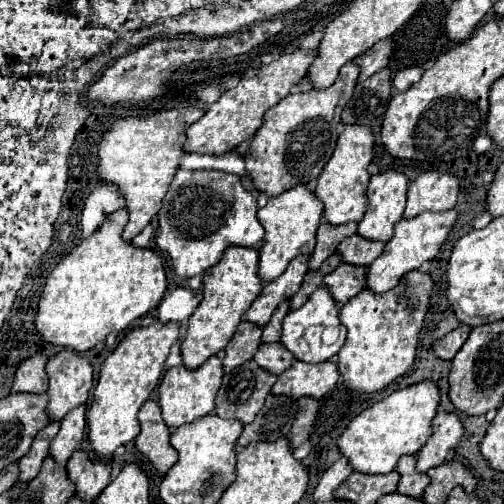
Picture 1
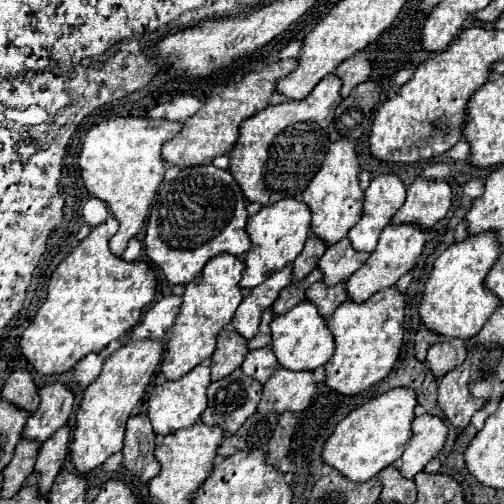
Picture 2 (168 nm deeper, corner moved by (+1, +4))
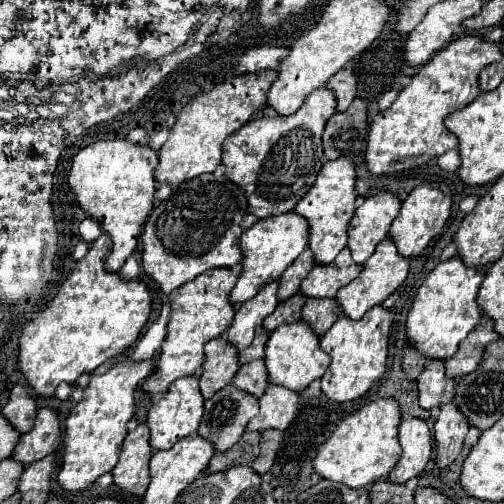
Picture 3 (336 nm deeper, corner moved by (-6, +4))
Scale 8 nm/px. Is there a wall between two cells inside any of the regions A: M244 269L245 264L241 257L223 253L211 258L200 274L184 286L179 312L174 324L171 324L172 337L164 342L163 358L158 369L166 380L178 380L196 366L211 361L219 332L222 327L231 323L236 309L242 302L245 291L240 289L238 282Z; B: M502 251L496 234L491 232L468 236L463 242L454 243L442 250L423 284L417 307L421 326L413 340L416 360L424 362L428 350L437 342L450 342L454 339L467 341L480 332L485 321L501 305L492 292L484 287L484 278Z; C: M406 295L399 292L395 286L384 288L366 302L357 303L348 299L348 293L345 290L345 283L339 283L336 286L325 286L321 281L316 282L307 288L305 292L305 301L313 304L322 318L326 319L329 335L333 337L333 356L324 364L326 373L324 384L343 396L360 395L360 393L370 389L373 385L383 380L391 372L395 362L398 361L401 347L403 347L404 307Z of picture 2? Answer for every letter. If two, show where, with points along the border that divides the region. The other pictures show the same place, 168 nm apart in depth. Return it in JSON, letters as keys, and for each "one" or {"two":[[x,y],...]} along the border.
{"A":"one","B":{"two":[[421,325],[425,325],[443,340]]},"C":{"two":[[348,299],[337,308],[326,319]]}}

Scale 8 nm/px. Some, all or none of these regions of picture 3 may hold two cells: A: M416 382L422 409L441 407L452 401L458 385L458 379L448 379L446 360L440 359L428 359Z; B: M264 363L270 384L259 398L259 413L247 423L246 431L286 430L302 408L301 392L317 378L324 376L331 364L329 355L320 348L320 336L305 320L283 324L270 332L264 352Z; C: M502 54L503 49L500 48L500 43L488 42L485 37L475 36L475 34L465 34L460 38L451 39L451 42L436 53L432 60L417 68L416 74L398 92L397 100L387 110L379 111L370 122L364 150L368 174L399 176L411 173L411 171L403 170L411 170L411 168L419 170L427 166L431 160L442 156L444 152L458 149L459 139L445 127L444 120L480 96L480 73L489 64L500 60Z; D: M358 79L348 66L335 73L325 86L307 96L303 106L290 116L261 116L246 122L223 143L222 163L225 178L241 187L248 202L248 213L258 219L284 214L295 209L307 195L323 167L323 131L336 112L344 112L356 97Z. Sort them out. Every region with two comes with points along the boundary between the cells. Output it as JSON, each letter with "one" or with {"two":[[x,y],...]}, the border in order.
{"A":"one","B":{"two":[[270,383],[277,383],[280,386],[288,387],[300,393]]},"C":"one","D":{"two":[[324,86],[334,94],[336,111]]}}

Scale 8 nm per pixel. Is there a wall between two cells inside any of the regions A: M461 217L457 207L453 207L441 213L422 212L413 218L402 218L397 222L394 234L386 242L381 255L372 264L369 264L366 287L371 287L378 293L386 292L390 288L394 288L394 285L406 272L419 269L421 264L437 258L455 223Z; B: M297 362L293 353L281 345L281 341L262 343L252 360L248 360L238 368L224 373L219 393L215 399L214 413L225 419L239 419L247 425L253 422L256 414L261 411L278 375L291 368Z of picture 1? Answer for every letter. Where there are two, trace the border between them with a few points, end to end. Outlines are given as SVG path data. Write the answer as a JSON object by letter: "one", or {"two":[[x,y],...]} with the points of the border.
{"A":"one","B":{"two":[[252,360],[260,367],[277,375]]}}

